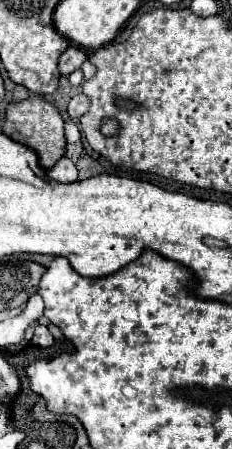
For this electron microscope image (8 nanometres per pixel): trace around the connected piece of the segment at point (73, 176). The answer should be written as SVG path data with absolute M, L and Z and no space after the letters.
M63 157L57 161L57 165L47 173L51 179L59 181L59 183L75 183L77 181L77 167L71 159Z

